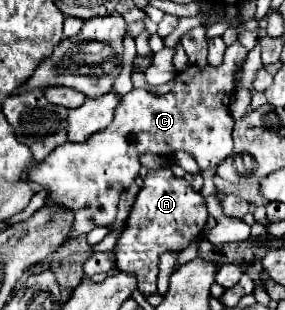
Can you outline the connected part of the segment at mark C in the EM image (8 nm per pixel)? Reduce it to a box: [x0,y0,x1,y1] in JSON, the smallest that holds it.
[27,42,247,238]

